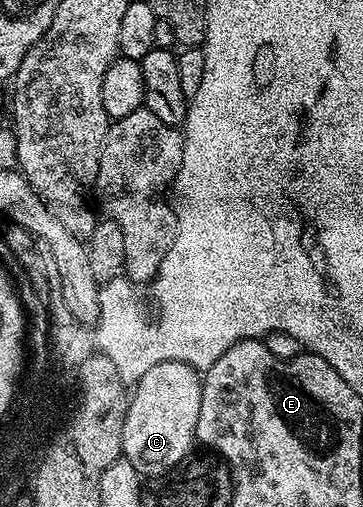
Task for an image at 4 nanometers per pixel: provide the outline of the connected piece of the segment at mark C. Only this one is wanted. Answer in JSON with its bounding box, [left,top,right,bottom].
[122,361,203,476]

